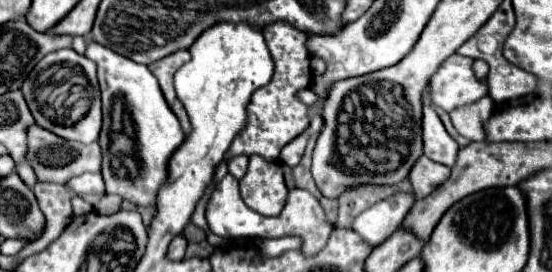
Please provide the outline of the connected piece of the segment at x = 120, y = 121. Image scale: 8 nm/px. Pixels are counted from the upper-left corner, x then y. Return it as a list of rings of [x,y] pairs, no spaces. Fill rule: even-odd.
[[[89,41],[85,57],[97,63],[103,97],[103,131],[99,135],[99,145],[103,151],[101,175],[107,193],[119,195],[133,205],[155,207],[157,193],[169,177],[171,155],[185,141],[181,123],[165,101],[157,79],[145,65],[129,61],[123,55],[117,55],[111,49],[97,45],[95,41]],[[117,95],[123,95],[125,107],[121,109],[113,103],[113,97]]]

